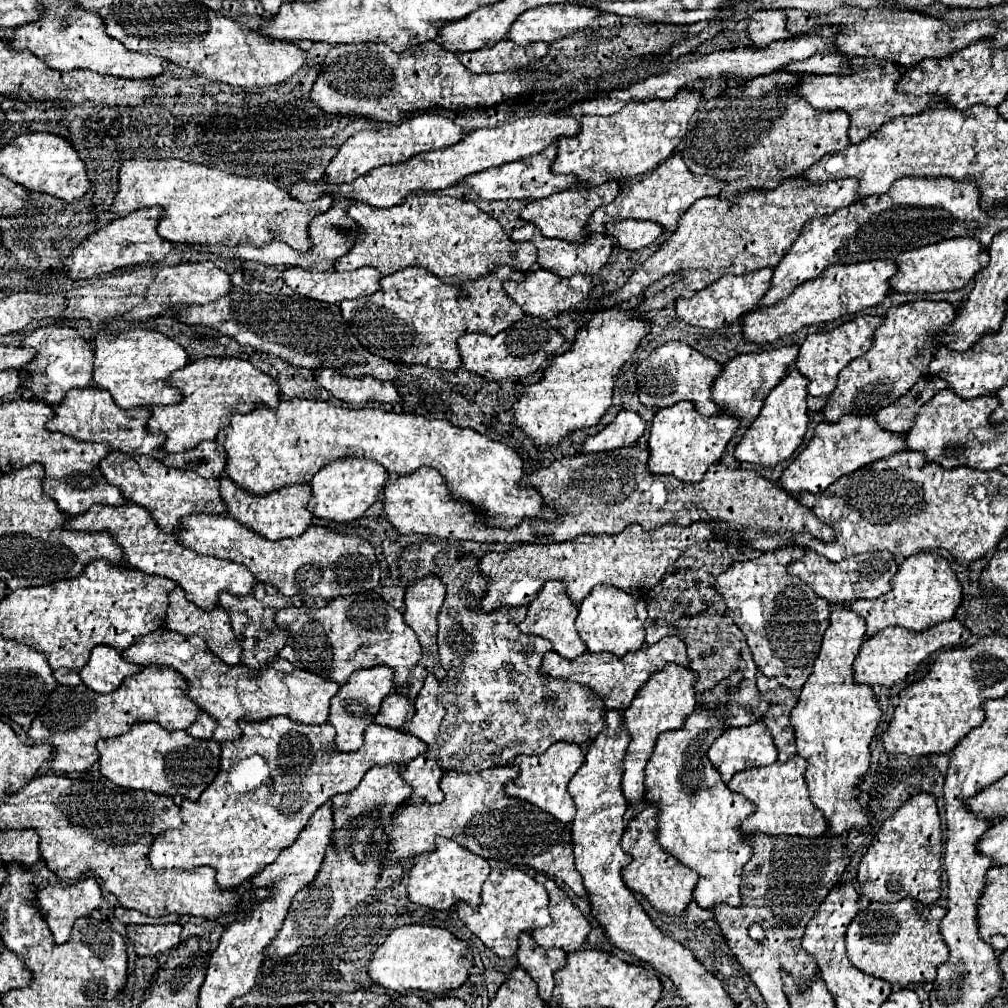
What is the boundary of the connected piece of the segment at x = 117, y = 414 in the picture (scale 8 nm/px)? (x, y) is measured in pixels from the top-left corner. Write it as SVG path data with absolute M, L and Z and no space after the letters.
M96 386L88 388L74 388L66 394L62 404L56 408L54 418L46 422L50 432L62 432L66 436L84 440L84 442L104 442L112 450L120 450L124 454L152 454L164 444L164 434L152 434L146 430L150 418L150 410L146 406L140 408L118 408L112 396Z

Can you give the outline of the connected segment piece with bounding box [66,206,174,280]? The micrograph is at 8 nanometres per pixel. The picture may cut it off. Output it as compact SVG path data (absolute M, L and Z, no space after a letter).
M160 206L140 208L140 210L132 212L130 216L116 218L108 226L104 226L98 232L90 234L86 238L86 242L82 242L66 258L66 268L68 268L70 278L72 280L78 280L78 278L96 278L96 276L108 274L108 272L112 272L116 268L162 262L170 254L170 250L174 246L156 232L160 218L162 218L162 208Z

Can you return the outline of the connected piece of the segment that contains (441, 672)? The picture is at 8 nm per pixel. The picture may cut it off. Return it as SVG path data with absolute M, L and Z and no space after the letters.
M426 576L426 578L420 578L414 586L410 586L410 590L406 590L406 596L404 596L404 604L406 604L406 608L404 608L404 620L416 632L416 636L418 636L418 640L422 644L422 658L420 658L420 662L414 666L414 670L408 676L408 684L410 684L408 698L410 700L414 700L418 696L418 692L422 690L424 680L426 680L428 674L436 674L440 680L446 676L446 670L442 668L442 664L438 660L438 650L436 650L438 612L440 612L440 606L444 602L444 594L446 594L446 588L440 582L440 578Z

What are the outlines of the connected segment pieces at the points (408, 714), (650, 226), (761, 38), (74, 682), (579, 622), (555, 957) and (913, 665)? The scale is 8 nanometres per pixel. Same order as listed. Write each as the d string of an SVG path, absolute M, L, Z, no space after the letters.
M390 694L384 700L374 722L380 726L388 726L388 728L402 728L407 719L409 721L415 714L413 706L413 703L406 696Z
M620 220L614 224L606 224L606 236L610 236L618 246L626 250L650 246L662 232L664 228L660 224L648 220Z
M758 10L748 16L748 36L758 46L764 48L774 40L786 40L794 34L786 30L784 10Z
M58 668L54 672L54 678L56 678L58 684L66 684L66 686L78 686L78 684L82 684L78 672L74 672L70 668Z
M594 586L594 590L580 604L580 614L576 618L576 630L588 652L610 652L618 658L628 652L636 652L644 646L644 620L648 616L646 602L638 596L632 596L616 586Z
M526 932L520 934L520 948L516 952L518 964L534 978L538 984L538 994L542 1000L550 1000L554 978L552 974L566 964L566 954L558 948L540 948L534 938Z
M956 618L952 620L946 620L946 622L940 622L936 626L930 626L926 630L920 630L920 632L914 632L914 630L908 630L908 628L884 628L880 630L878 634L870 636L856 660L854 660L854 680L856 682L862 682L862 684L868 684L872 688L876 686L894 686L898 682L904 682L906 676L914 674L918 664L928 658L932 652L936 652L938 648L944 648L944 646L958 646L958 644L964 644L970 636L970 630L958 622Z

